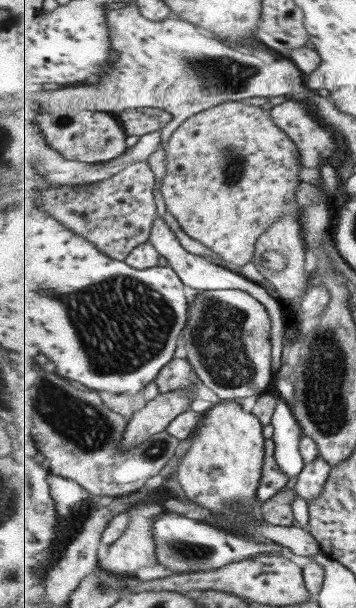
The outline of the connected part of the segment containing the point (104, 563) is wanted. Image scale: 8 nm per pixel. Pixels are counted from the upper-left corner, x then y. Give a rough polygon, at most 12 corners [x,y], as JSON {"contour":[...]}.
{"contour":[[162,505],[130,509],[129,526],[99,567],[133,576],[158,565],[152,524]]}

